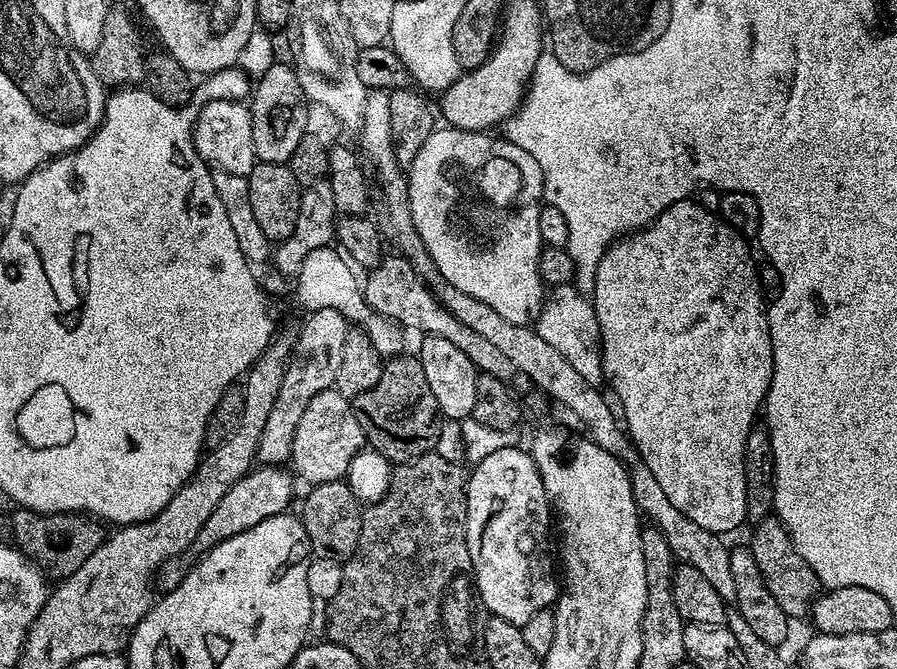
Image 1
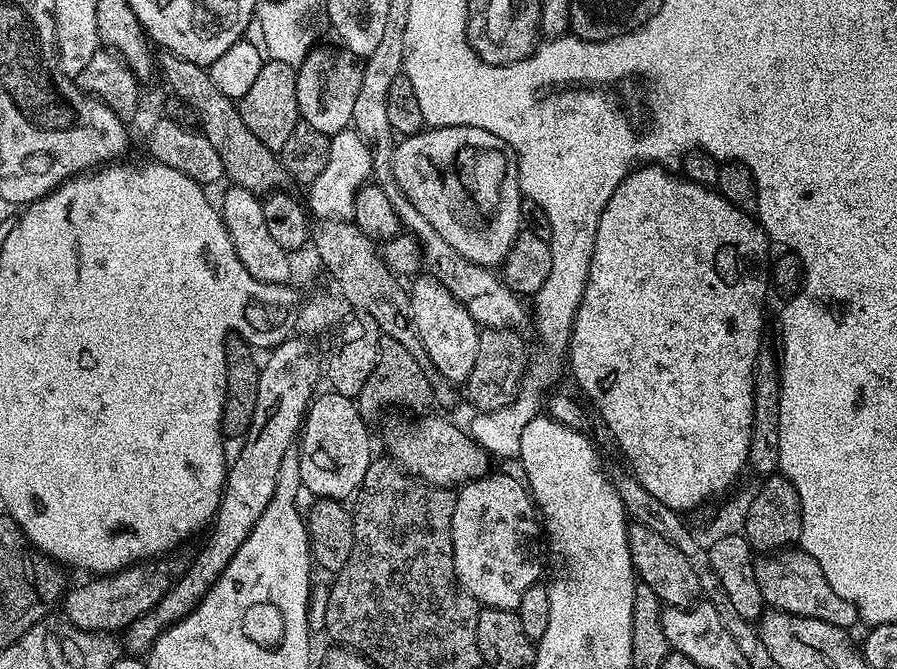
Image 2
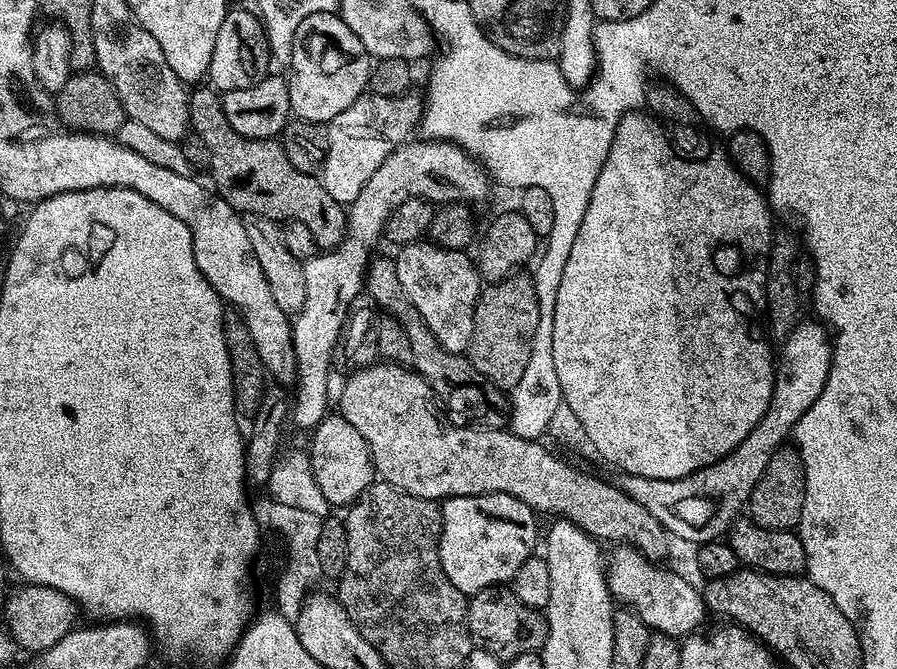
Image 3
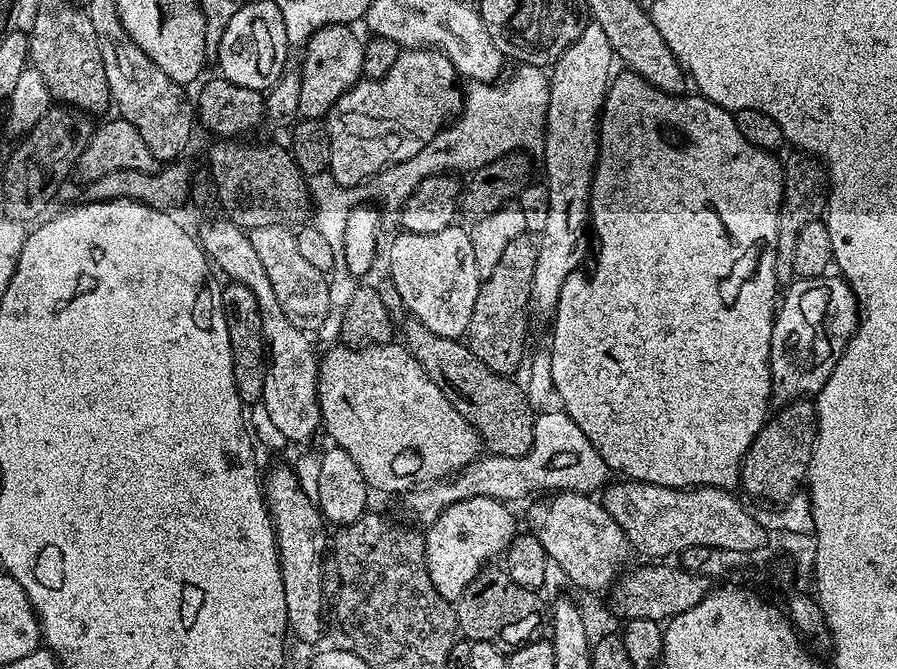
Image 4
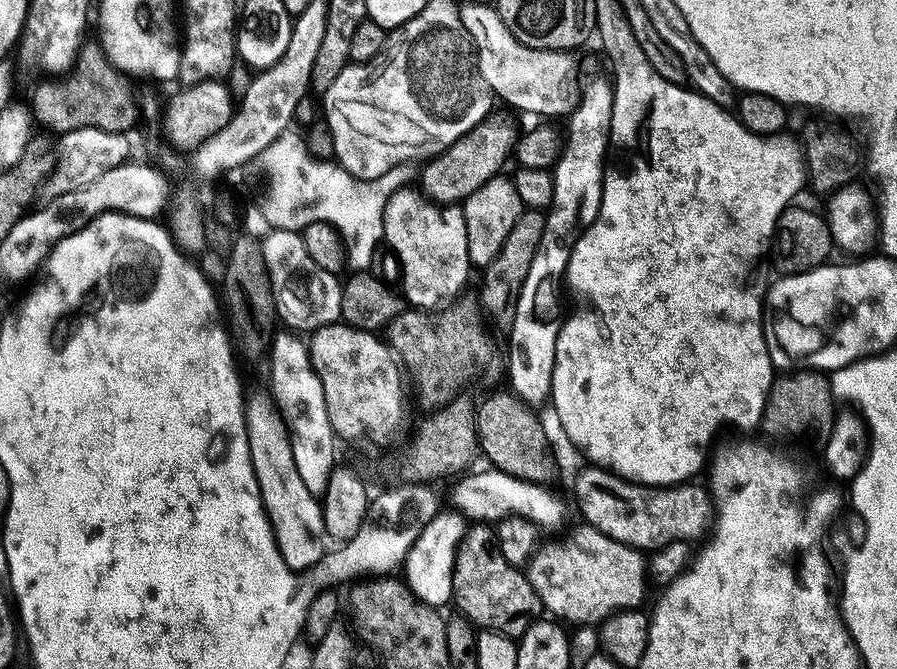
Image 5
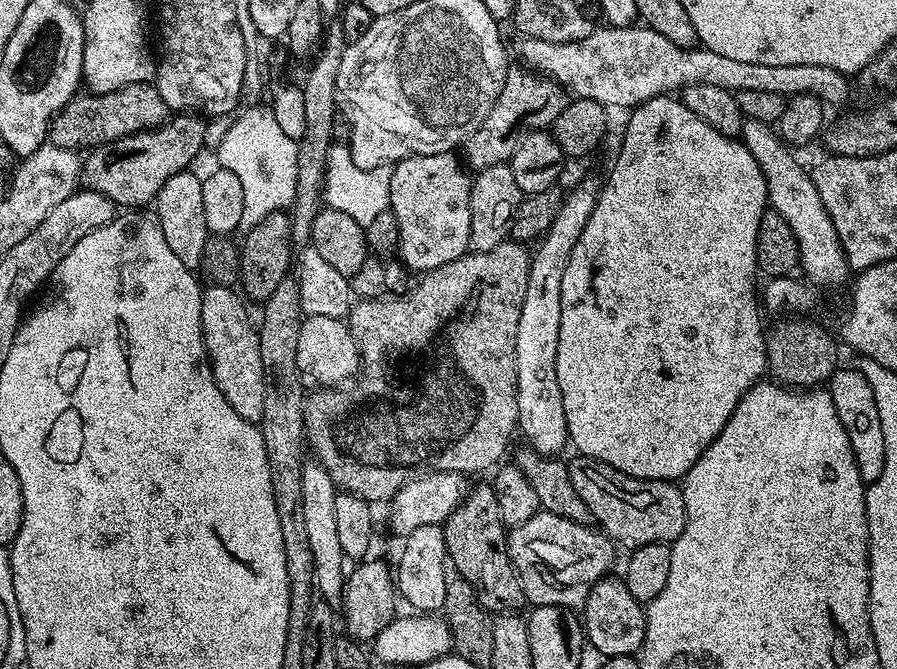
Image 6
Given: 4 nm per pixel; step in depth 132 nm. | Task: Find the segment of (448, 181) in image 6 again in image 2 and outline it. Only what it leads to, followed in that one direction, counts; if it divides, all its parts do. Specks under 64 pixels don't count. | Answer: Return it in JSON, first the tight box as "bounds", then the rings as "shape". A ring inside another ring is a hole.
{"bounds":[408,274,481,386],"shape":[[[420,274],[412,281],[408,297],[418,338],[422,338],[422,346],[426,346],[426,354],[438,372],[454,386],[463,385],[470,378],[478,358],[481,329],[466,306],[462,306],[435,276]]]}

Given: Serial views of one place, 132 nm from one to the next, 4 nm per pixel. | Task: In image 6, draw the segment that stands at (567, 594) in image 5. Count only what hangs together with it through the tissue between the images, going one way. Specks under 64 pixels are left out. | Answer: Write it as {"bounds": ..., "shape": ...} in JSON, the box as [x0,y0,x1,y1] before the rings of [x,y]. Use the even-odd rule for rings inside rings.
{"bounds":[507,511,617,610],"shape":[[[538,511],[534,518],[522,522],[507,533],[508,557],[524,591],[524,599],[532,606],[558,606],[569,610],[583,609],[590,590],[602,577],[613,571],[617,549],[613,541],[595,527],[579,524],[558,514]]]}

